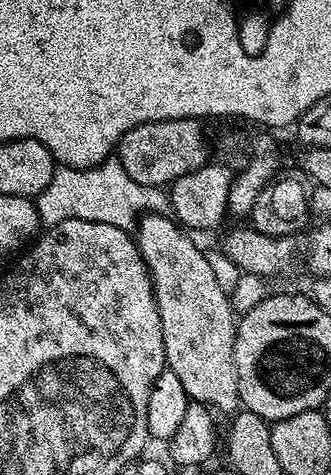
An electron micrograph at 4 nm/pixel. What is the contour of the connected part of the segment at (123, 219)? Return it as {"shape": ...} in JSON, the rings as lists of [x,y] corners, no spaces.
{"shape":[[[108,158],[96,168],[56,167],[49,186],[45,186],[34,203],[39,212],[40,225],[43,226],[60,224],[66,220],[88,220],[105,222],[131,232],[138,225],[140,216],[172,215],[170,195],[163,188],[141,186],[141,182],[133,182],[117,158]]]}

